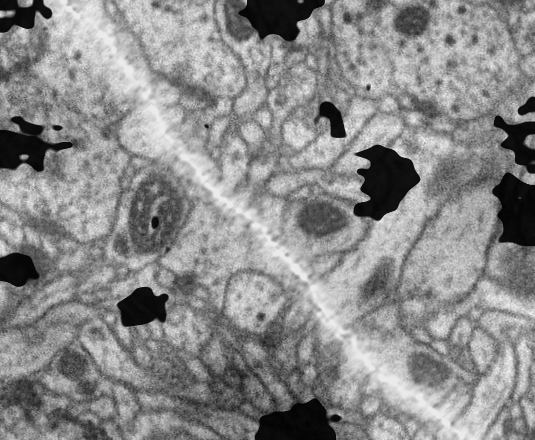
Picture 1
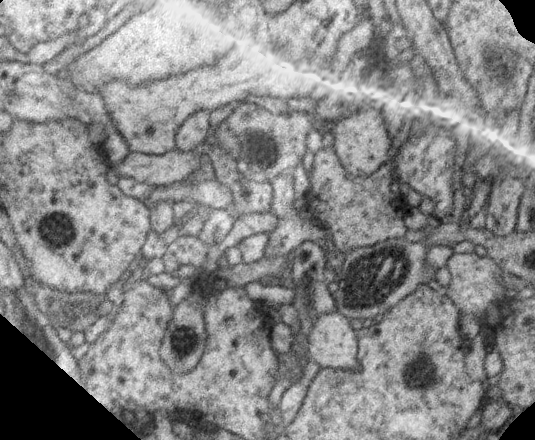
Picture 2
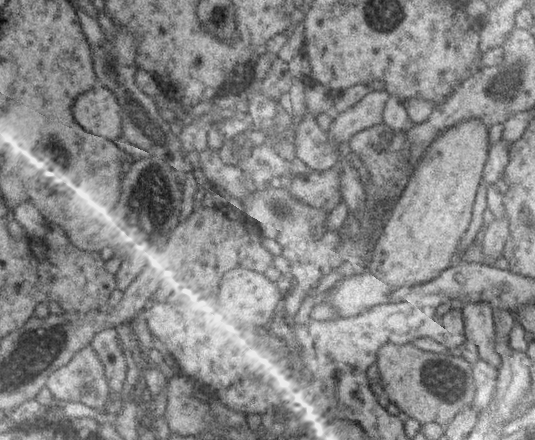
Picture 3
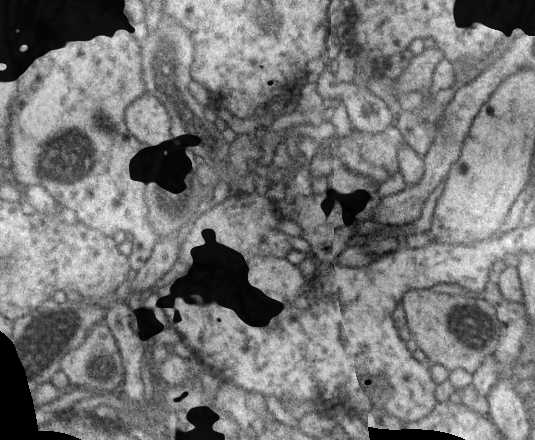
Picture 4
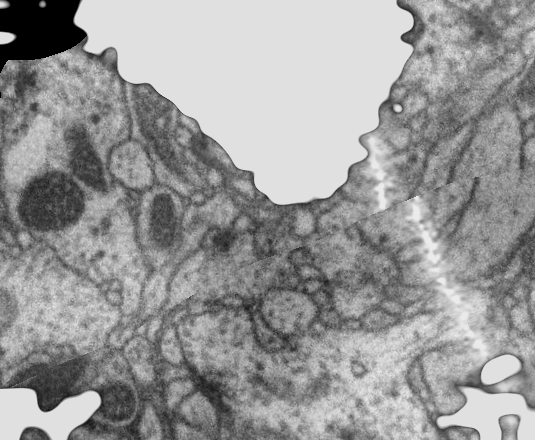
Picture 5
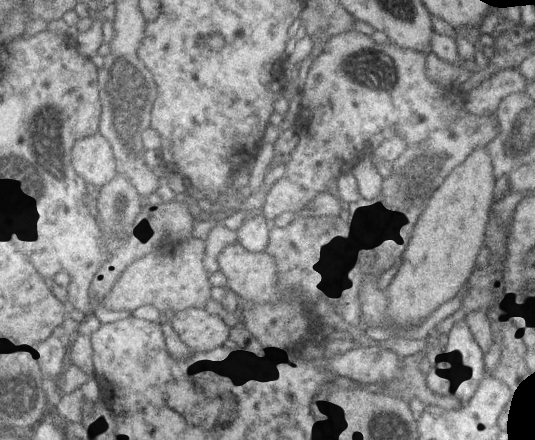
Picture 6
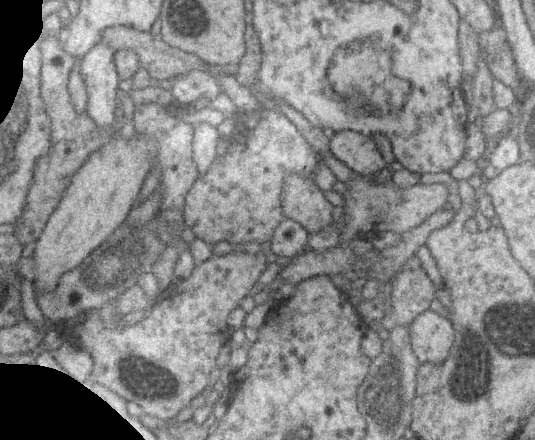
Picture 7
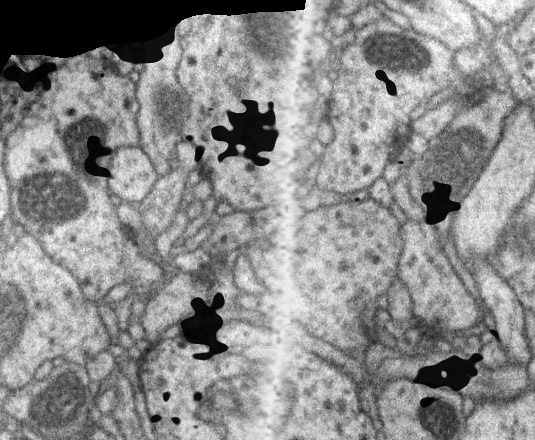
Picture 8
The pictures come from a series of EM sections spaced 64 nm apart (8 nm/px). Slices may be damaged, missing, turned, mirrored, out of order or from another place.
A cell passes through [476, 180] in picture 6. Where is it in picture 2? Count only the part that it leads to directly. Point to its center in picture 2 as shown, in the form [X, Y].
[176, 32]

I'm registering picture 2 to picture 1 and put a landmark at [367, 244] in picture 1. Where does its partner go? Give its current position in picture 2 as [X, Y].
[234, 89]

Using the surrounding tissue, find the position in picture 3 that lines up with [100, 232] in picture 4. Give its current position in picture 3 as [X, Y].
[85, 249]

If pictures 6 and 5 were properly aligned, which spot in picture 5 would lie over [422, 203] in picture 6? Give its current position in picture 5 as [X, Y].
[454, 147]

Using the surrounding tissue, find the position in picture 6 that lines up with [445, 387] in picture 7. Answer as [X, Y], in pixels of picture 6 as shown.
[70, 110]

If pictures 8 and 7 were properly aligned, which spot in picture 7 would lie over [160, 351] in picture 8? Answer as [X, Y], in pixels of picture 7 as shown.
[442, 159]

